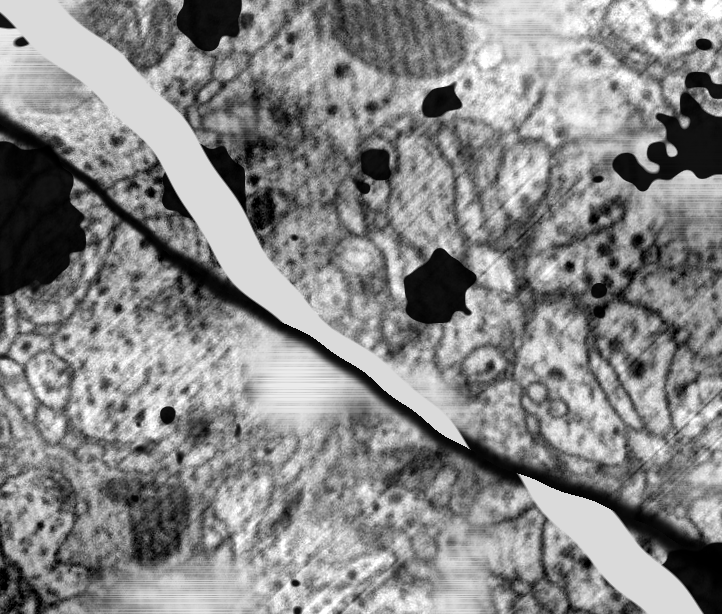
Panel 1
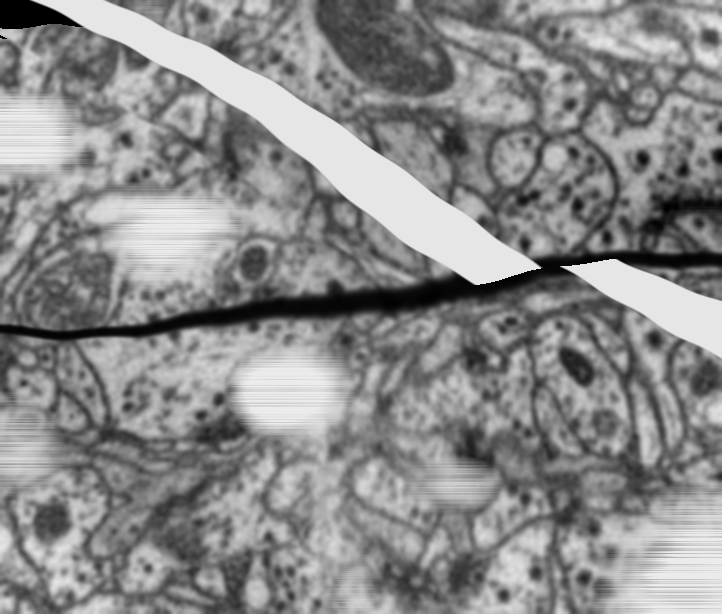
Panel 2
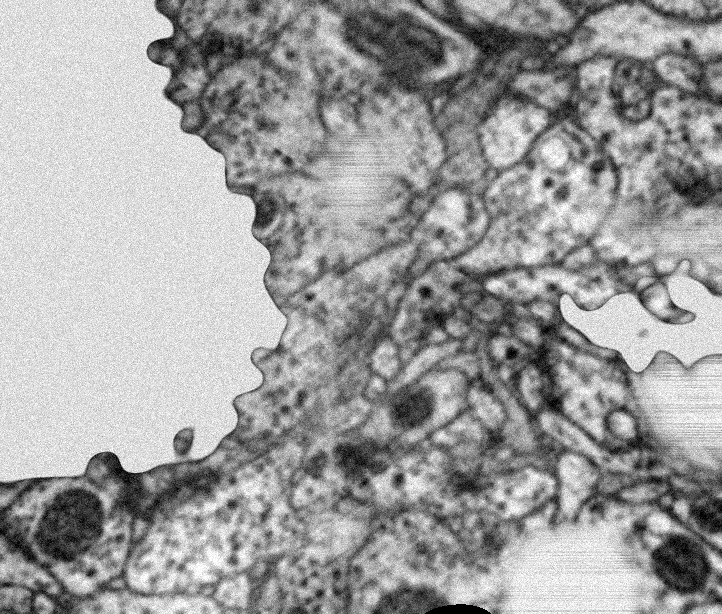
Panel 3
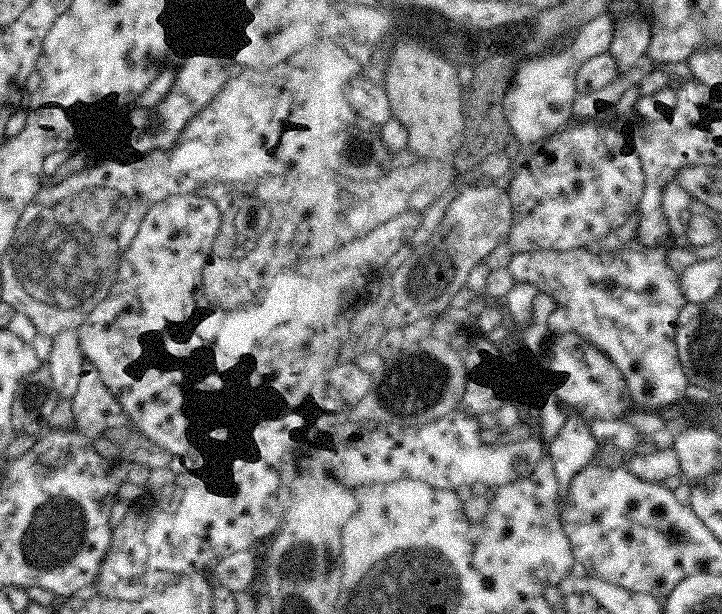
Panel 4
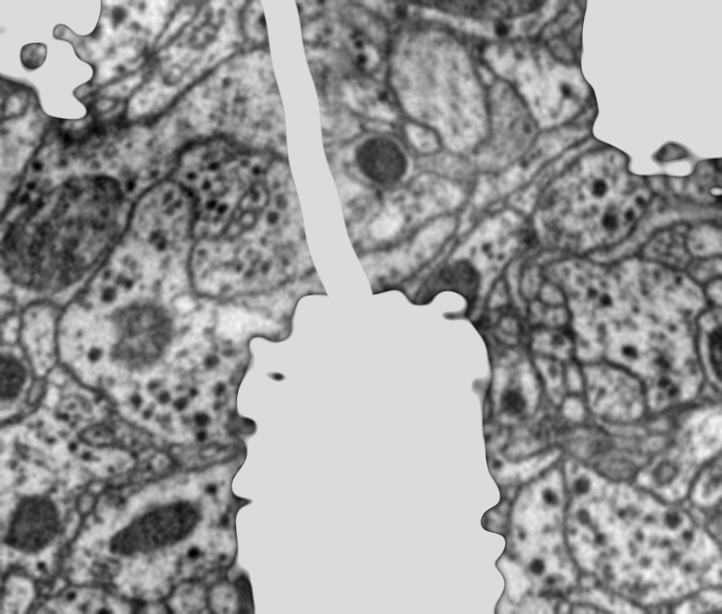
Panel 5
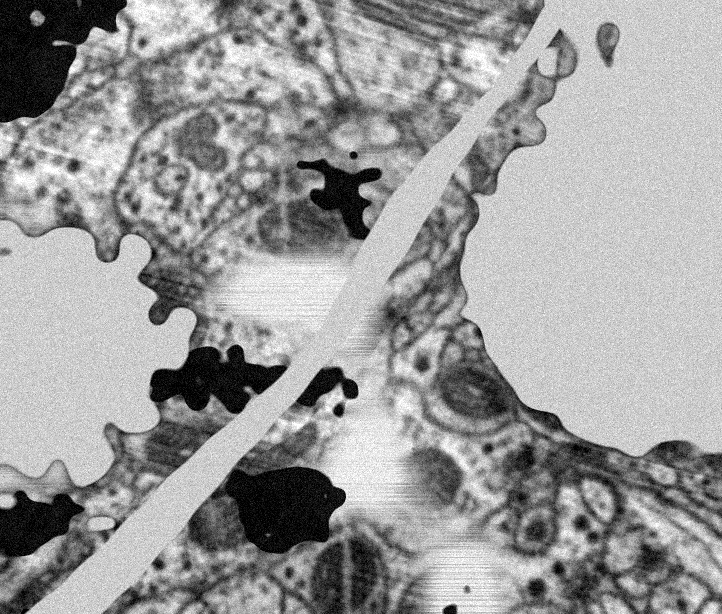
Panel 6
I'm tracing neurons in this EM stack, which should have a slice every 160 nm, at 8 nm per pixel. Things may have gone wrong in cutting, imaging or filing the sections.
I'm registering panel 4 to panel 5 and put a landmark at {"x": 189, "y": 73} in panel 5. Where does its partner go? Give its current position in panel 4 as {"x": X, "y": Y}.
{"x": 197, "y": 86}

